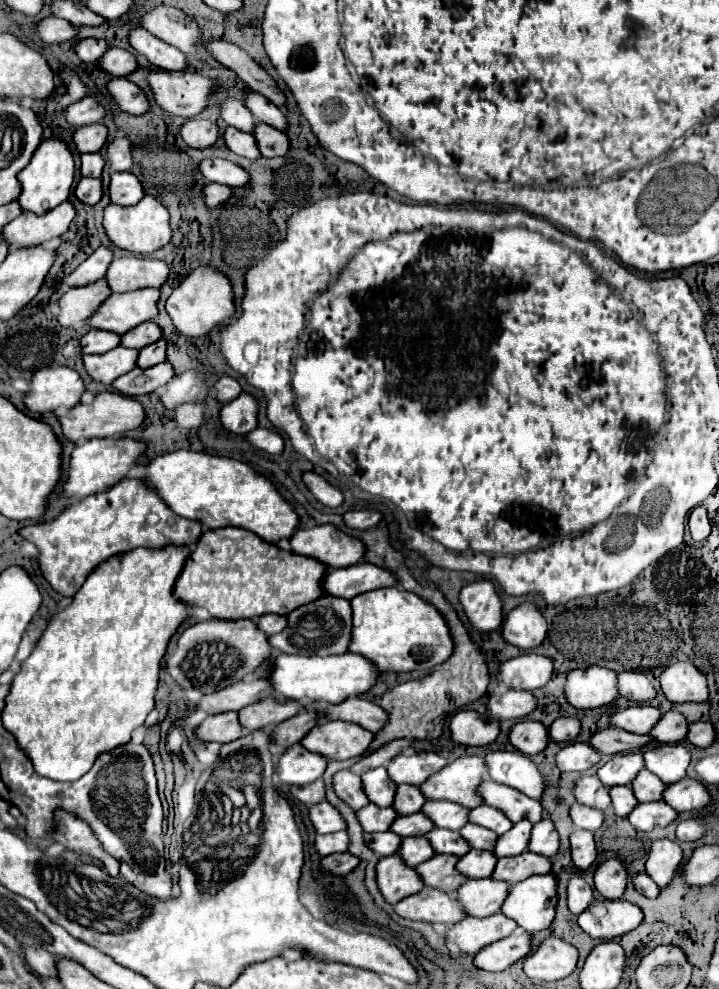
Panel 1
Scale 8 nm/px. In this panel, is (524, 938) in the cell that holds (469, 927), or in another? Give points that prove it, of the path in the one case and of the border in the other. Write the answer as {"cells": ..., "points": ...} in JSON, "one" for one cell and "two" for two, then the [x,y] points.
{"cells":"two","points":[[473,957],[478,952],[481,952],[482,948],[498,942],[498,940],[503,940],[519,930]]}

